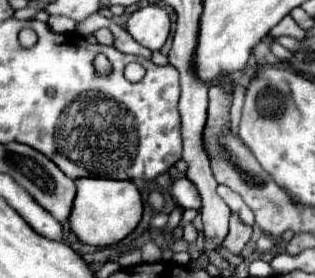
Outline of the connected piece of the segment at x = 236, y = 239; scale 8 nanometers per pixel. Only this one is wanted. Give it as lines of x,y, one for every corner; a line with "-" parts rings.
231,214
229,220
229,233
223,247
231,253
241,253
243,247
249,243
253,228
240,222
237,214

